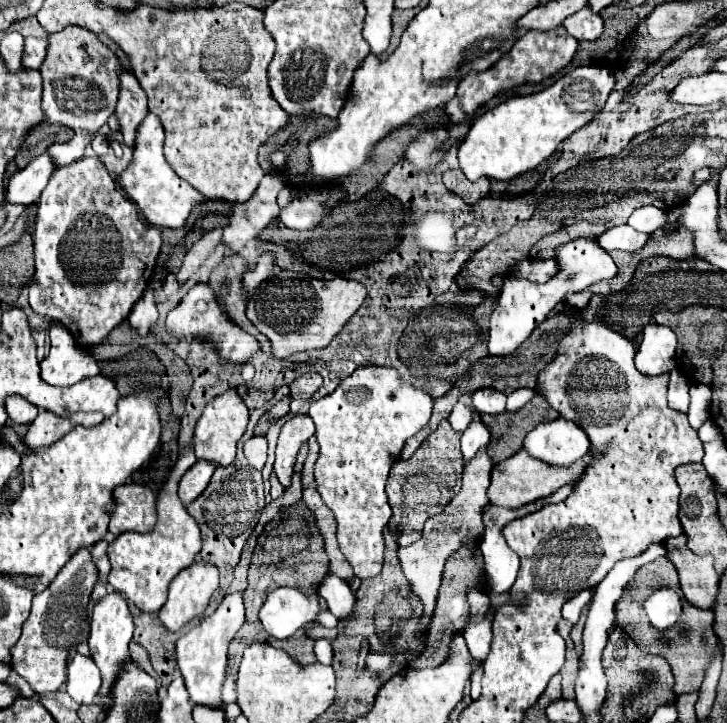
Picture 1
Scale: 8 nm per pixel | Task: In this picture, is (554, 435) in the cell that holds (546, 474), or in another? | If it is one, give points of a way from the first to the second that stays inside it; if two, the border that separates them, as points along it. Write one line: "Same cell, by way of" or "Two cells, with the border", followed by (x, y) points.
Two cells, with the border (523, 448), (531, 457), (543, 461), (543, 463), (562, 468), (572, 467), (591, 451)

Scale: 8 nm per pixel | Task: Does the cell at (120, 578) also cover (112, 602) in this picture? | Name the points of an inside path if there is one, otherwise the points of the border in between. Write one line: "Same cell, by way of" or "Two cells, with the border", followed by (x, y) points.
Two cells, with the border (110, 589), (120, 591), (126, 597), (126, 600), (128, 600), (128, 602), (131, 605)

